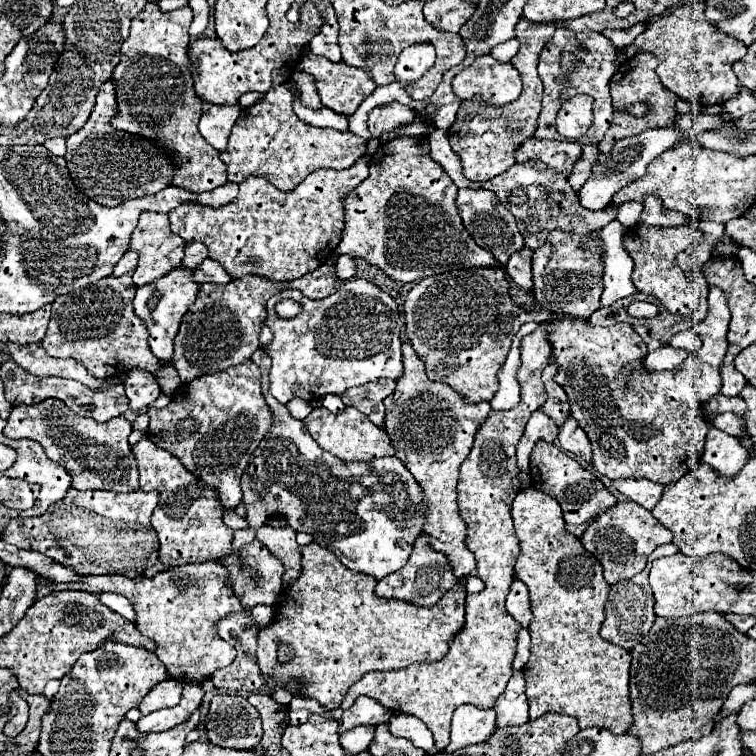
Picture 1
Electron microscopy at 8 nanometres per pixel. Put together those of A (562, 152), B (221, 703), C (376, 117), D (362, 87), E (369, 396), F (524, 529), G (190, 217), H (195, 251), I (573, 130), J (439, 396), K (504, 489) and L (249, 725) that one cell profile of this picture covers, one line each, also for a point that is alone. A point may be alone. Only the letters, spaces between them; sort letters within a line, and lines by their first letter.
A
B L
C
D
E
F
G
H
I
J
K

